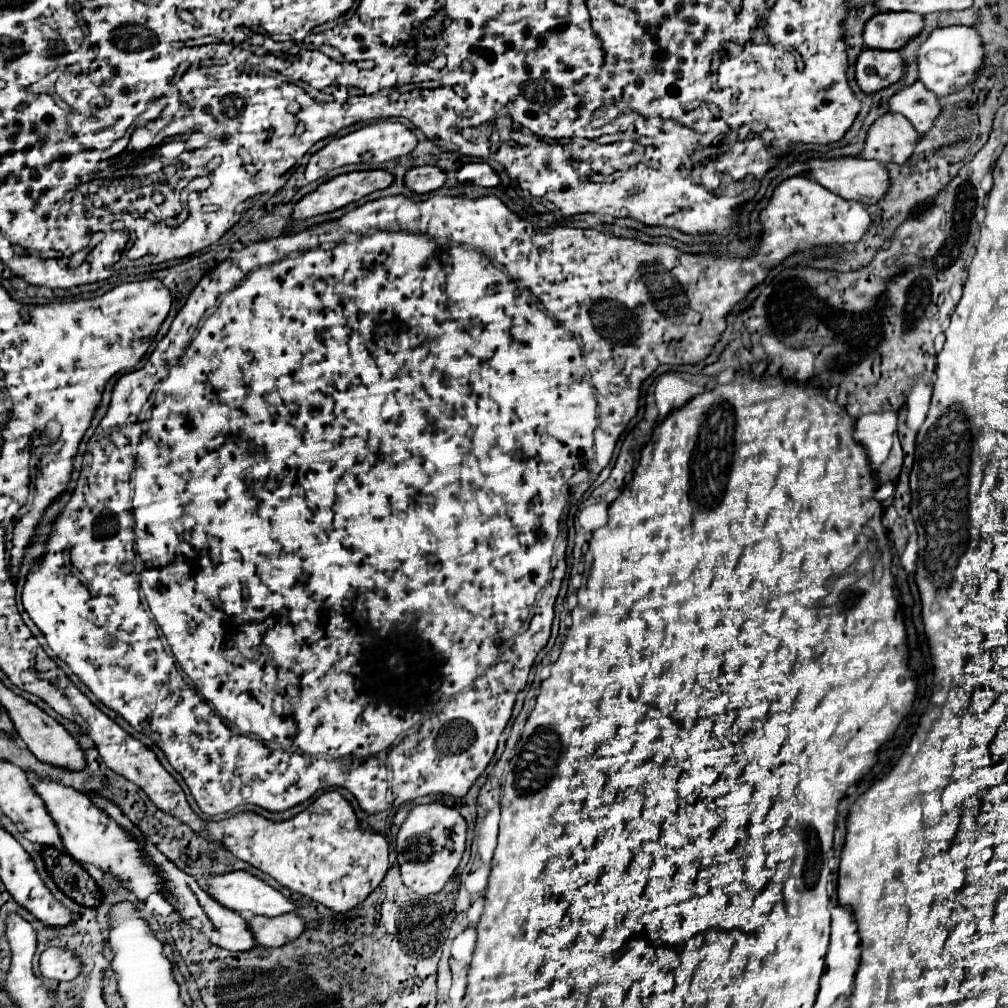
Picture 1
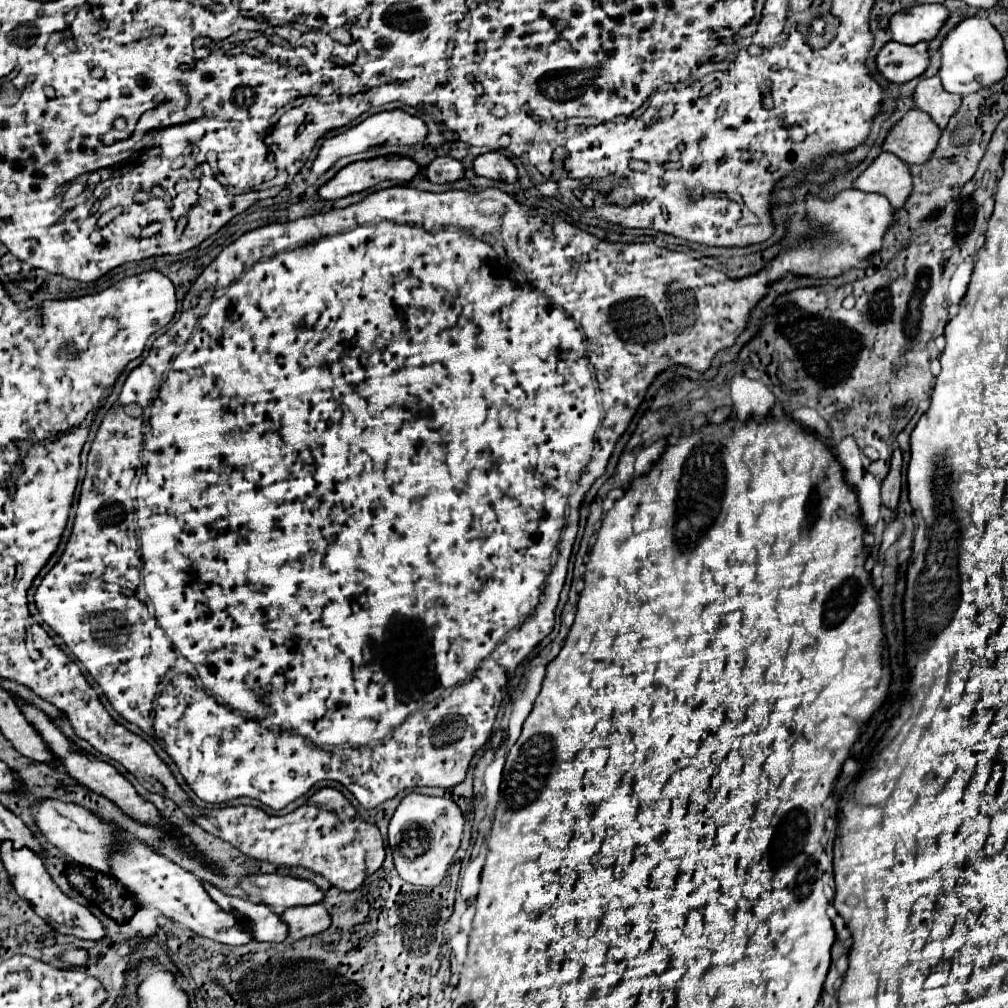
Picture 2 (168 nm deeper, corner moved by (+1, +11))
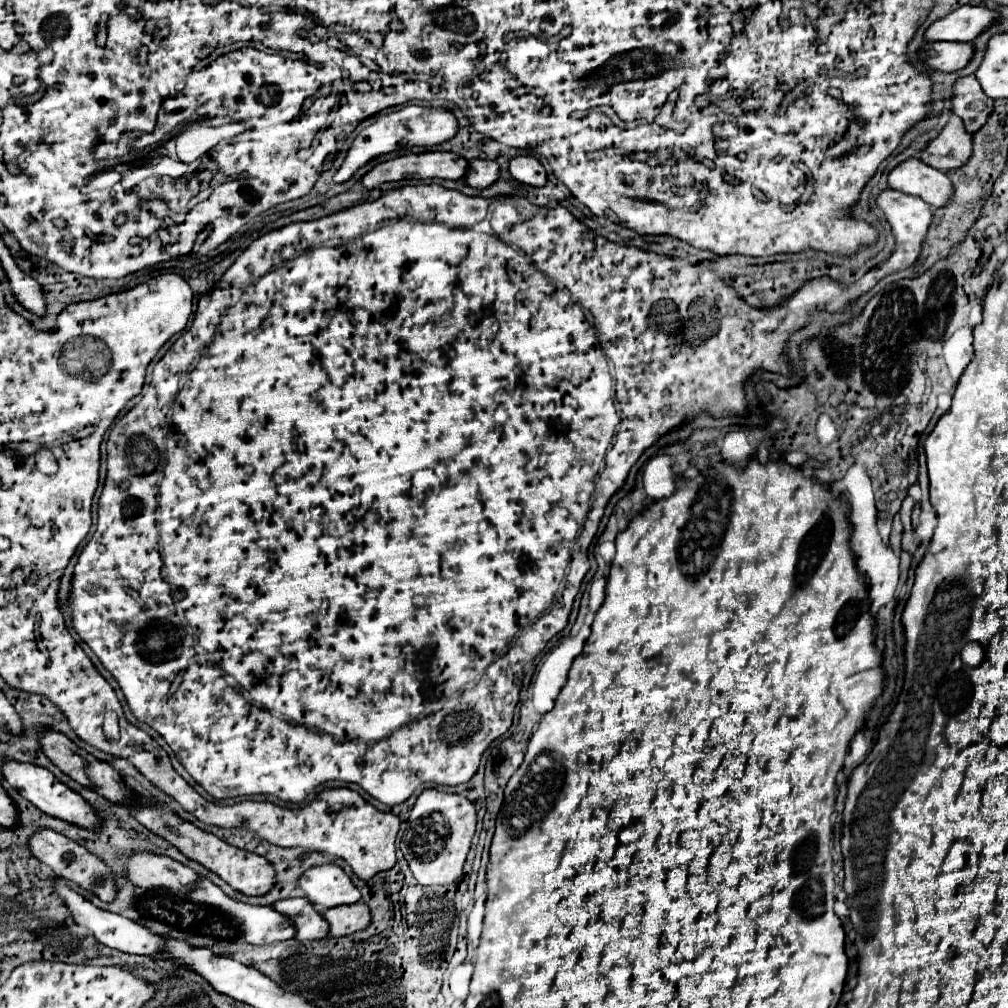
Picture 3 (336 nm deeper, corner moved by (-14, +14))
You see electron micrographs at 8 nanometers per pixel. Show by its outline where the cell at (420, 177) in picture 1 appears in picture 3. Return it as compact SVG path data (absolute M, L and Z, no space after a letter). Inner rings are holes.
M471 160L465 176L459 180L473 188L487 188L499 178L499 166L493 160Z

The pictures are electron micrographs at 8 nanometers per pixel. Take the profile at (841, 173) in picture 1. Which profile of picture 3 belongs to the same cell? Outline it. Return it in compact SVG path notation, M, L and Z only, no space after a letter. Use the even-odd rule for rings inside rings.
M909 158L895 166L889 172L889 188L919 196L935 208L945 206L947 198L951 196L951 180L945 176L945 172L923 164L919 158Z

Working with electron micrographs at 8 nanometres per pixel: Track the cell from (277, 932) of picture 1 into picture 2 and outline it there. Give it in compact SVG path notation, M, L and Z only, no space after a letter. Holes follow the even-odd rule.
M324 905L310 907L292 907L282 913L284 923L290 927L290 939L302 939L326 931L332 923L330 913Z

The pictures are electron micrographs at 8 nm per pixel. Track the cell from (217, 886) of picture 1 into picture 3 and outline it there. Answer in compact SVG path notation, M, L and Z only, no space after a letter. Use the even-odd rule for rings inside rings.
M325 864L307 870L297 886L303 890L305 898L311 904L319 906L341 906L341 904L355 904L361 894L349 880L349 876L335 864Z

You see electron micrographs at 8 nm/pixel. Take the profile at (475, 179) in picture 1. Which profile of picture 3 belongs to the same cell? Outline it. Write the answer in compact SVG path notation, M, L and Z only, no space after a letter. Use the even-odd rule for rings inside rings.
M515 156L509 160L509 174L521 182L521 184L529 184L529 186L543 186L547 182L547 174L545 168L541 166L541 162L537 158L531 156Z

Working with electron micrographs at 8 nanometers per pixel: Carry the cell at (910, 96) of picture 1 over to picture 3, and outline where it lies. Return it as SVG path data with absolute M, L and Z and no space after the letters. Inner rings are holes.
M963 76L953 84L953 96L951 96L951 110L963 120L965 130L973 134L983 126L987 120L987 114L991 112L993 100L983 94L979 82L975 76Z

